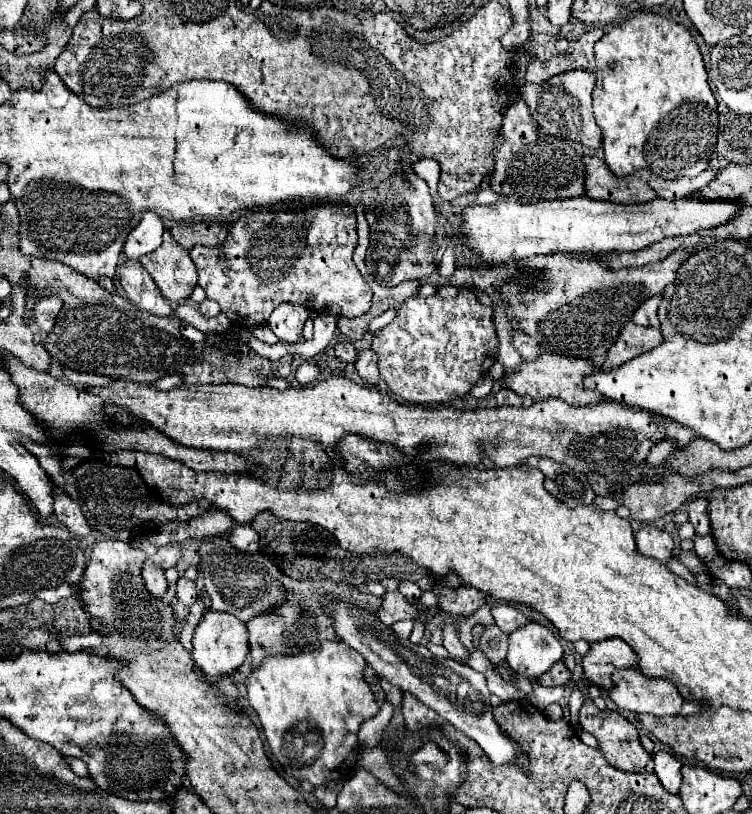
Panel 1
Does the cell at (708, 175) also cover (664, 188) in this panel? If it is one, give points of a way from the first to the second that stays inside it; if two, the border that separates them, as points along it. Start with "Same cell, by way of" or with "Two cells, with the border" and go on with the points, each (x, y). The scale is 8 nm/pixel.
Same cell, by way of (700, 181)

